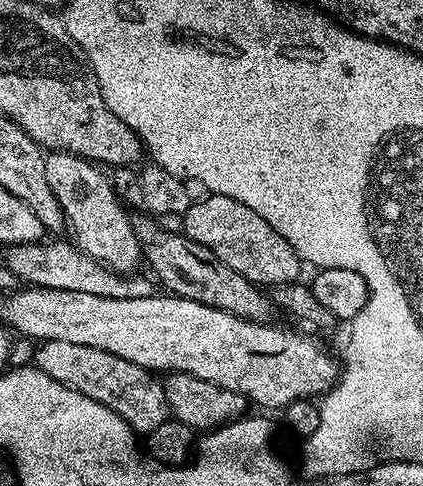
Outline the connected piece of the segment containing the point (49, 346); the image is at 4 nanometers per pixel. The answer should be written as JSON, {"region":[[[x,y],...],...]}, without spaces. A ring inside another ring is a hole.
{"region":[[[48,341],[37,346],[33,364],[50,377],[60,383],[64,383],[70,389],[80,391],[92,399],[96,399],[102,405],[110,406],[110,409],[127,421],[138,435],[149,435],[156,427],[160,427],[168,419],[168,393],[161,380],[157,381],[151,370],[130,363],[128,359],[122,359],[120,355],[114,355],[104,349],[97,349],[88,345],[77,345],[76,343],[64,343],[63,341]]]}

